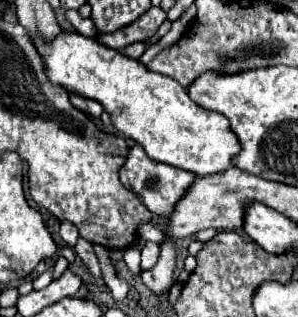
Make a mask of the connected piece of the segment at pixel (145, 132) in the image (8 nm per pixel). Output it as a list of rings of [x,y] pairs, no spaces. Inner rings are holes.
[[[63,31],[59,39],[53,39],[51,43],[35,39],[35,47],[55,85],[99,101],[117,131],[139,143],[151,159],[191,171],[199,177],[223,173],[233,167],[241,143],[231,131],[227,119],[219,113],[197,107],[187,95],[187,89],[183,89],[175,79],[147,71],[139,61],[79,33]]]

